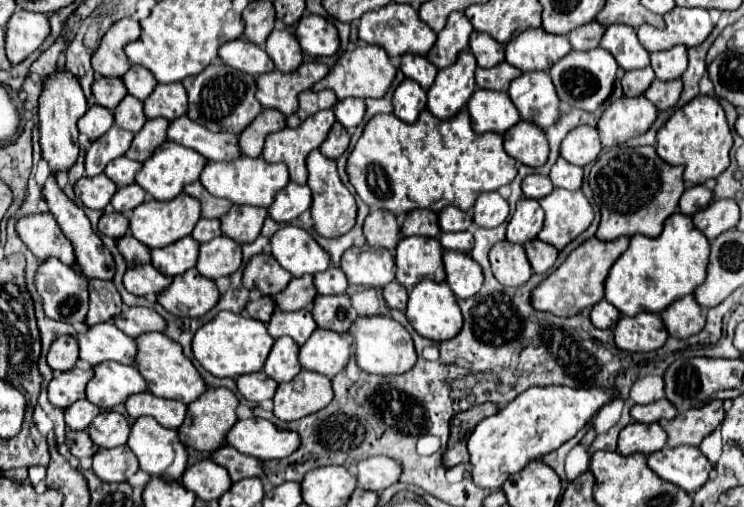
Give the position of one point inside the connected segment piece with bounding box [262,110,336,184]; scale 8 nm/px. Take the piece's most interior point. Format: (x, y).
(290, 146)

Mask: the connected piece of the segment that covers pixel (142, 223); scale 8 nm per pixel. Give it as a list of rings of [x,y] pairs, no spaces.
[[[182,192],[178,198],[170,202],[146,200],[138,208],[134,208],[134,214],[130,220],[130,232],[136,240],[144,242],[150,248],[164,248],[184,236],[190,236],[198,220],[200,220],[200,202]]]

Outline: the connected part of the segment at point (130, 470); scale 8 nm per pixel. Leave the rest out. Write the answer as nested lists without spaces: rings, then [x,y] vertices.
[[[128,446],[110,450],[100,448],[94,456],[92,470],[104,482],[122,482],[138,472],[138,460],[134,458],[134,452]]]

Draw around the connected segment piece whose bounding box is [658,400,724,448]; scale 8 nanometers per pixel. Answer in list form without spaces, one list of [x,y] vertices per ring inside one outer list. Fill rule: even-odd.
[[[712,400],[702,408],[690,408],[680,412],[672,420],[660,420],[658,424],[668,434],[668,446],[676,448],[682,444],[700,446],[700,442],[714,432],[724,420],[722,400]]]

